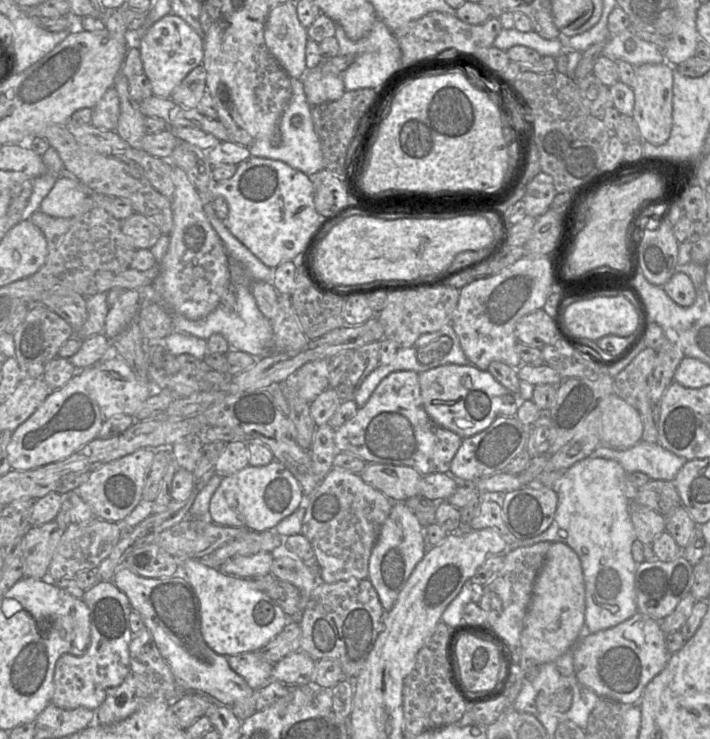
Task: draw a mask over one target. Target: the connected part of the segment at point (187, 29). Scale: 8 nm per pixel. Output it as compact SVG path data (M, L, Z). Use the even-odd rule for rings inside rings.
M168 14L147 29L137 41L143 70L148 77L154 96L170 98L173 90L204 58L203 39L182 18Z

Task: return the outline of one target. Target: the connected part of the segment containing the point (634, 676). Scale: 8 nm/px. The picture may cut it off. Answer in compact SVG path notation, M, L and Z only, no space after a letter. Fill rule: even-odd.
M637 612L614 627L584 638L574 654L576 677L602 699L610 699L625 706L638 704L647 684L666 667L670 658L665 637L660 621Z

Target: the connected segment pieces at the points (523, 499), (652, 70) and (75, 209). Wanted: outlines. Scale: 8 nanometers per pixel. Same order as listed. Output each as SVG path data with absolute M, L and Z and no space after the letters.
M527 485L503 495L502 518L517 539L533 538L552 524L558 504L555 488Z
M667 62L646 63L635 67L634 107L632 117L638 125L642 140L654 146L664 144L672 130L673 66Z
M67 173L62 174L42 200L39 210L56 218L74 217L83 212L83 205L89 193L78 180Z

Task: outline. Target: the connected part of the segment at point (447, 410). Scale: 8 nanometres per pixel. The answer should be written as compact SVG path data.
M446 364L442 366L438 366L436 368L420 372L418 374L418 379L419 379L419 385L420 385L420 392L421 392L421 398L423 402L424 409L427 413L427 415L430 417L430 419L437 424L440 427L443 427L445 429L448 429L450 431L455 432L458 434L462 439L471 437L486 428L488 428L492 422L497 418L497 417L513 417L516 415L520 405L522 404L522 401L527 401L527 400L520 400L518 397L518 394L516 395L516 400L511 402L511 403L504 403L503 398L511 393L508 389L506 389L502 384L500 384L487 370L480 370L477 367L475 367L472 364L468 365L457 365L457 364Z

